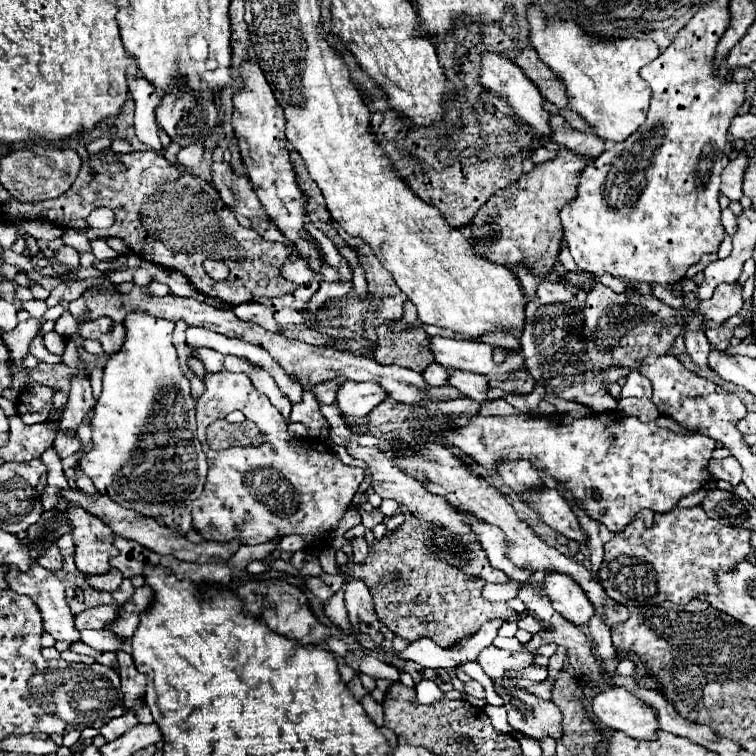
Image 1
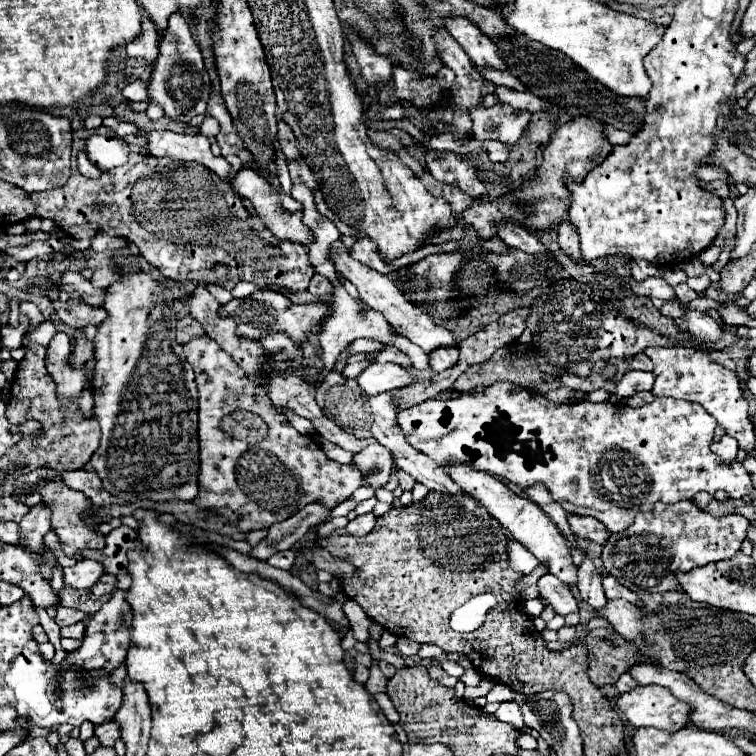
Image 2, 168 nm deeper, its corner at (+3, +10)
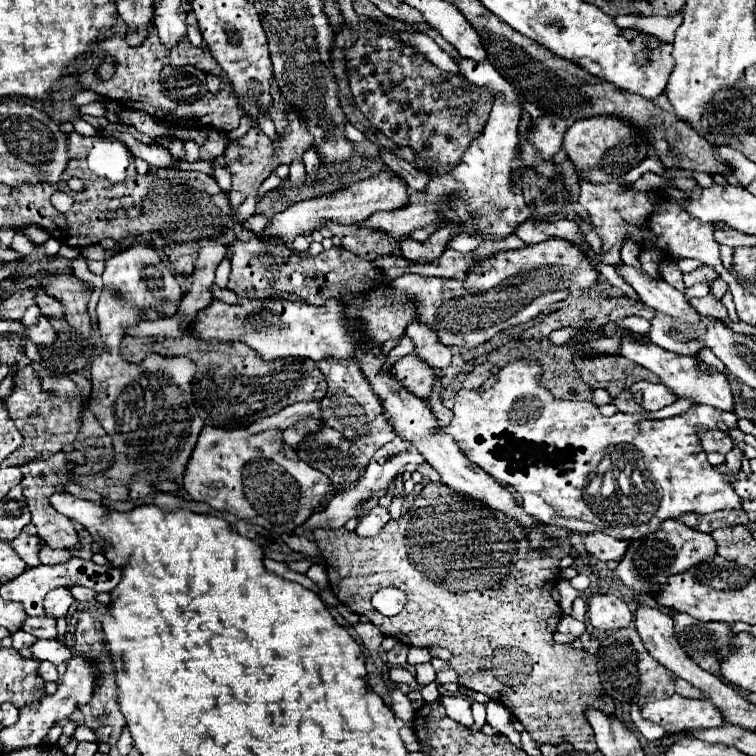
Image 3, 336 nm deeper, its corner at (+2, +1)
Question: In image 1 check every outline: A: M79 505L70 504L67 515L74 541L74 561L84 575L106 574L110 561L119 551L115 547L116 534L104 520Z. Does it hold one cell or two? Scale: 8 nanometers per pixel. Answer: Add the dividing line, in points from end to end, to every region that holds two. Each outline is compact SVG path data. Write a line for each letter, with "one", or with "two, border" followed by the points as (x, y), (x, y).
A: one

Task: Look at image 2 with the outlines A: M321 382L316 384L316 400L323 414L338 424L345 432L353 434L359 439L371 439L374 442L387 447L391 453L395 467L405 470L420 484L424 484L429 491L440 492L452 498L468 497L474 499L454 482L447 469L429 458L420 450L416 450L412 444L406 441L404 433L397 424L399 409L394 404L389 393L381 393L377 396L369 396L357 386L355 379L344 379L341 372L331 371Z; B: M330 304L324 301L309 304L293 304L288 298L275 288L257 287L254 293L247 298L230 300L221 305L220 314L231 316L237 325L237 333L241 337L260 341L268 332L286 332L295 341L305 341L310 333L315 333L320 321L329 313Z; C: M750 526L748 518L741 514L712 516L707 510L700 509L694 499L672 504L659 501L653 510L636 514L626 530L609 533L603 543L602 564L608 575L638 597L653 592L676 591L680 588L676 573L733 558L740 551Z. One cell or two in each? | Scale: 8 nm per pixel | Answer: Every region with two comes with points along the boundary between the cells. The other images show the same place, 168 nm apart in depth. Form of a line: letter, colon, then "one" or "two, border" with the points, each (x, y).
A: one
B: one
C: one

